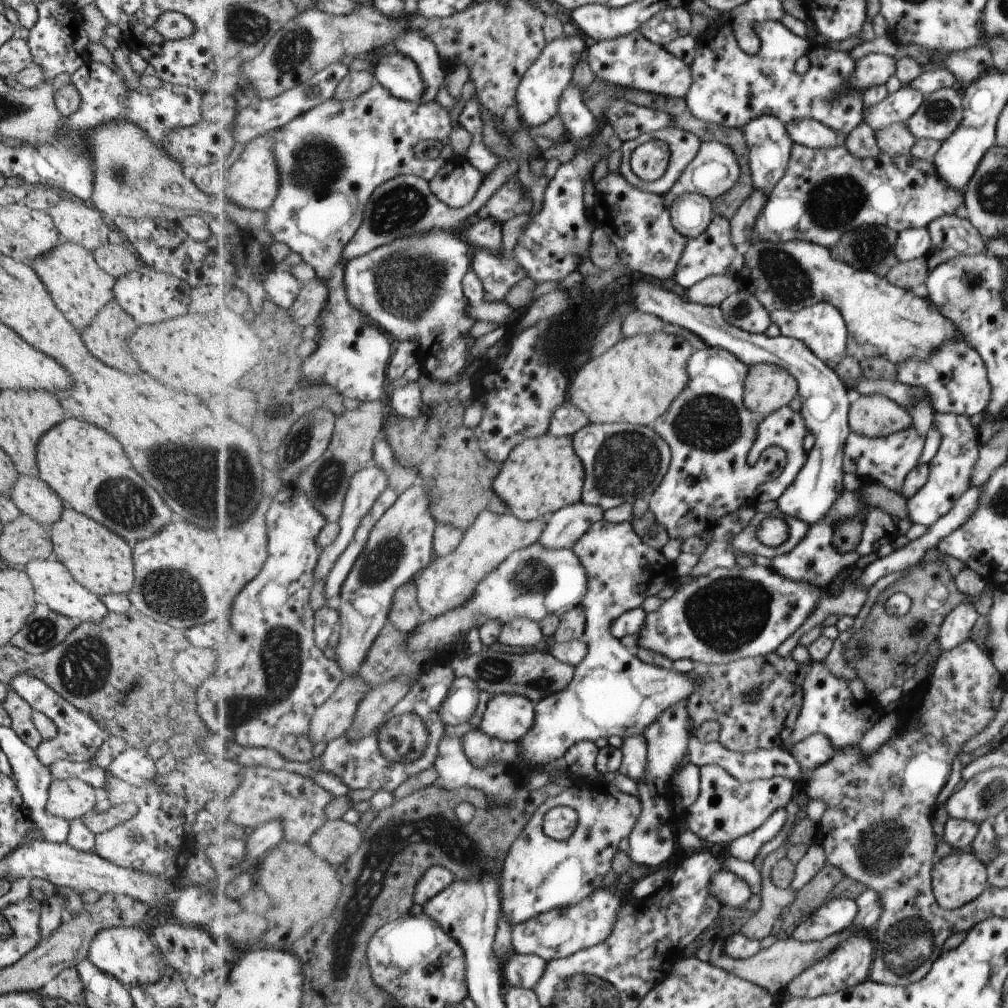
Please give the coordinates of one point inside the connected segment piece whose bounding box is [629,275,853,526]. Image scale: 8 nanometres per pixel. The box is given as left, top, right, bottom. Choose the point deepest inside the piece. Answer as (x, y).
(826, 402)

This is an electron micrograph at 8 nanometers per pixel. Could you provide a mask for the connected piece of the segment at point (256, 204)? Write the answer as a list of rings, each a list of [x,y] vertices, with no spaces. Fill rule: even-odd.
[[[274,133],[258,136],[229,162],[230,177],[227,196],[229,200],[248,209],[268,212],[279,196],[282,176],[275,154]]]

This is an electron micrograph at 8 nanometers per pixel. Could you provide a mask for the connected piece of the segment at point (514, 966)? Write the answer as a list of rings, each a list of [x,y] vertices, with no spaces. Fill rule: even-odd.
[[[514,953],[502,962],[504,978],[513,987],[533,989],[547,972],[548,962],[537,955]]]

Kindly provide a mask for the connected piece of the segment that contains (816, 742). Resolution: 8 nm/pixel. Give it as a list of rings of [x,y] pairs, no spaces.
[[[816,733],[792,747],[790,754],[801,764],[801,780],[807,782],[821,766],[836,756],[836,750],[825,734]]]

